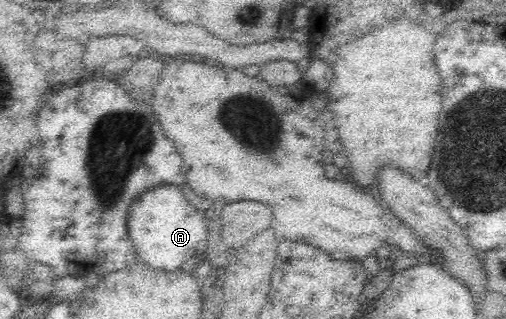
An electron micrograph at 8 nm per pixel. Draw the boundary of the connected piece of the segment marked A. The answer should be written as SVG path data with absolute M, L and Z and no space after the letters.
M160 184L154 189L142 193L142 197L138 197L138 201L134 201L134 205L129 207L127 228L130 239L136 253L138 253L138 259L152 268L174 272L192 257L198 257L198 255L206 252L213 252L217 246L216 241L212 239L207 230L204 213L200 213L200 210L194 209L190 205L194 202L194 199L184 197L186 194L184 191L180 191L176 185Z

